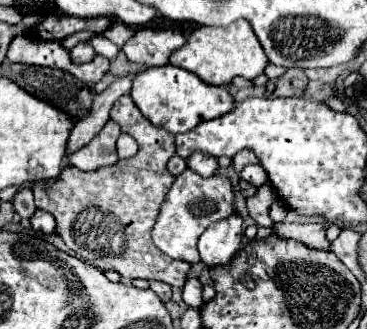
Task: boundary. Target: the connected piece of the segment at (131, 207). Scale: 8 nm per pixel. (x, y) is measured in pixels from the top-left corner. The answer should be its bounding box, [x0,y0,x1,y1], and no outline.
[36,93,190,287]

